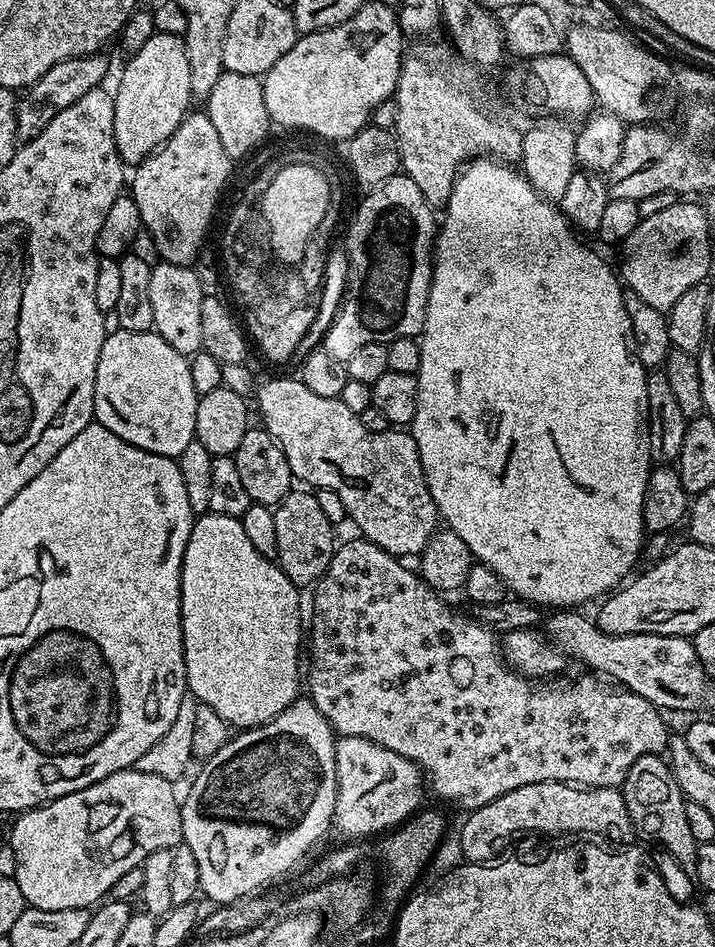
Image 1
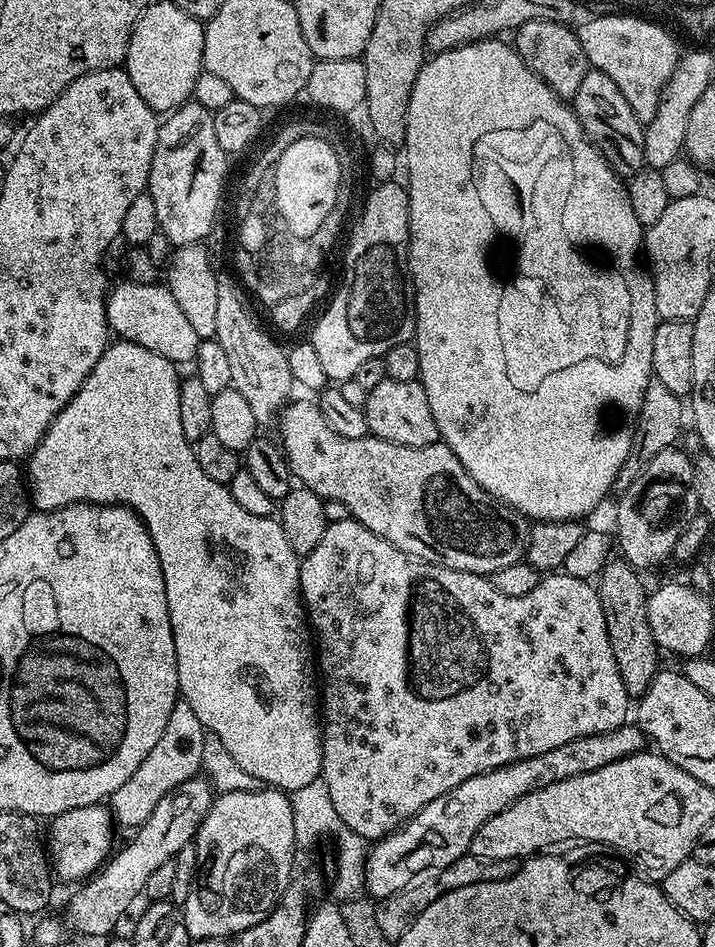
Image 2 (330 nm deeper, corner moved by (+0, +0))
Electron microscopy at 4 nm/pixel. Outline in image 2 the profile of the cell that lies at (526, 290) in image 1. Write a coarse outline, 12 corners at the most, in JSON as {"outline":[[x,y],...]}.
{"outline":[[503,39],[408,99],[440,440],[532,522],[613,491],[645,225]]}

